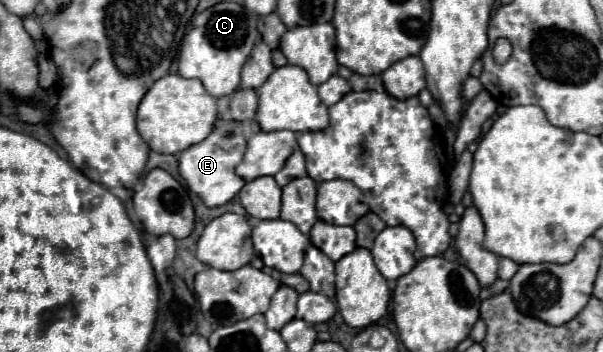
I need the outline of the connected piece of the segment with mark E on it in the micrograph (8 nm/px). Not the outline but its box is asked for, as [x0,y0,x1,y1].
[179,119,247,207]

